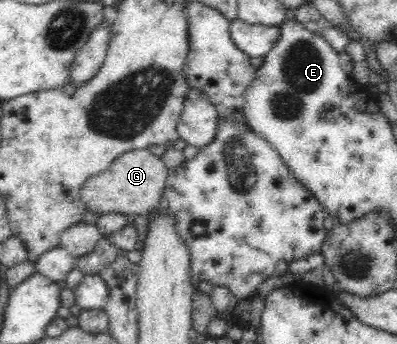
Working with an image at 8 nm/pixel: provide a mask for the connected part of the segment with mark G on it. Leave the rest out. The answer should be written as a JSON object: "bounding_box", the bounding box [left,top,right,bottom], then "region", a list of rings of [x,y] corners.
{"bounding_box":[81,149,169,217],"region":[[[146,149],[130,150],[115,157],[108,170],[104,170],[103,173],[90,177],[81,186],[81,201],[87,210],[97,215],[118,213],[132,217],[149,214],[157,208],[161,201],[164,188],[166,188],[168,175],[169,169],[165,166],[161,156],[154,156]]]}

